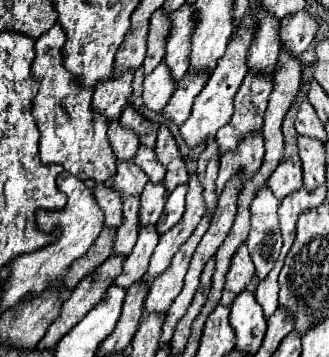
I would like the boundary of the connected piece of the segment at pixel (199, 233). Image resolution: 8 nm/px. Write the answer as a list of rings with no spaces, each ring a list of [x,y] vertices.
[[[207,213],[197,229],[193,231],[193,235],[181,245],[181,249],[175,253],[175,259],[171,261],[169,269],[159,275],[151,285],[149,285],[149,293],[145,297],[143,303],[143,313],[157,313],[157,315],[165,315],[173,303],[173,299],[181,293],[183,289],[183,275],[187,273],[189,261],[193,257],[193,251],[197,247],[197,243],[201,241],[201,237],[205,235],[207,227],[211,223],[211,215]]]

